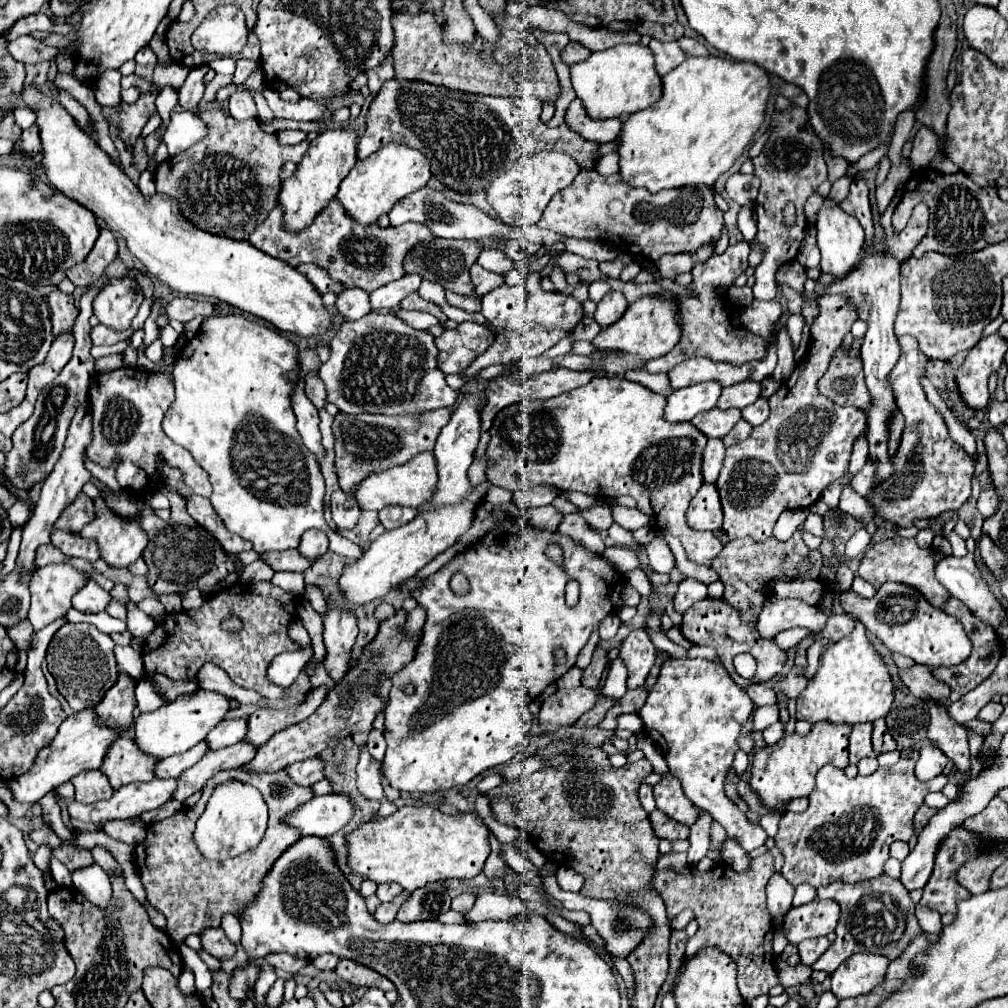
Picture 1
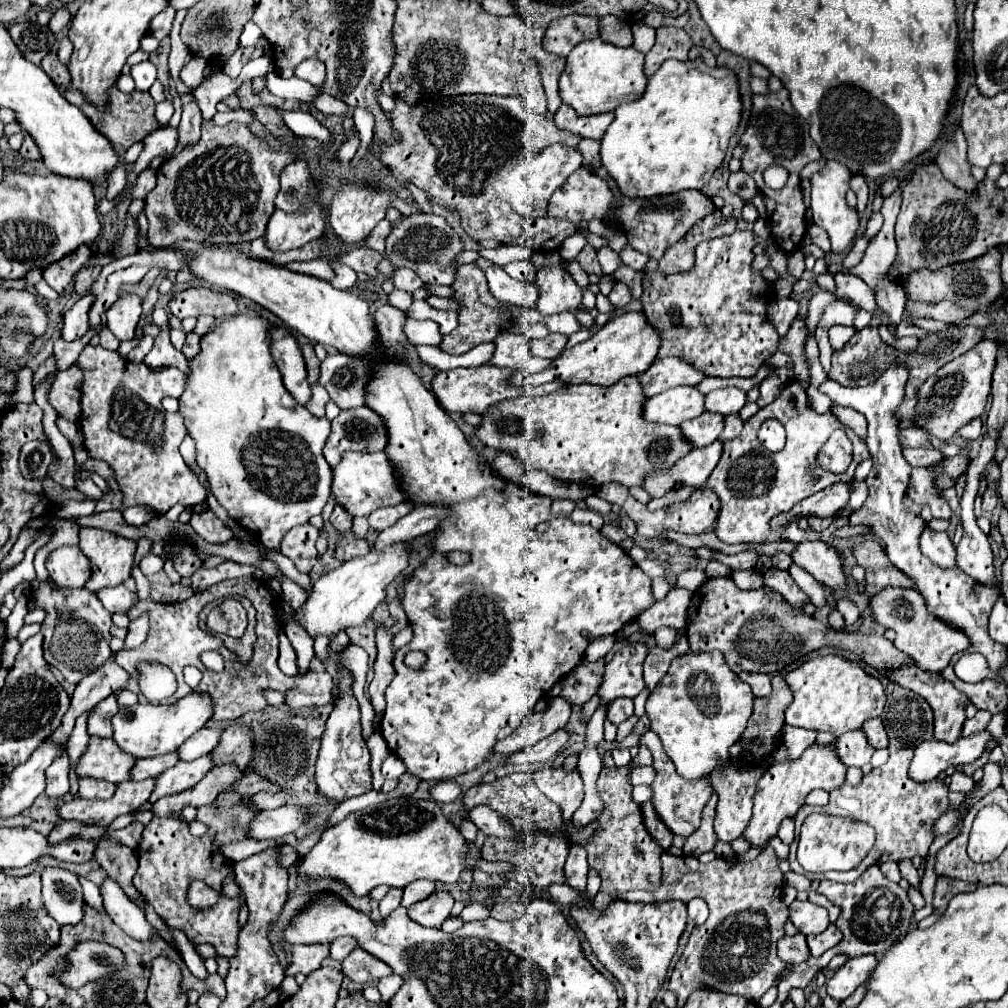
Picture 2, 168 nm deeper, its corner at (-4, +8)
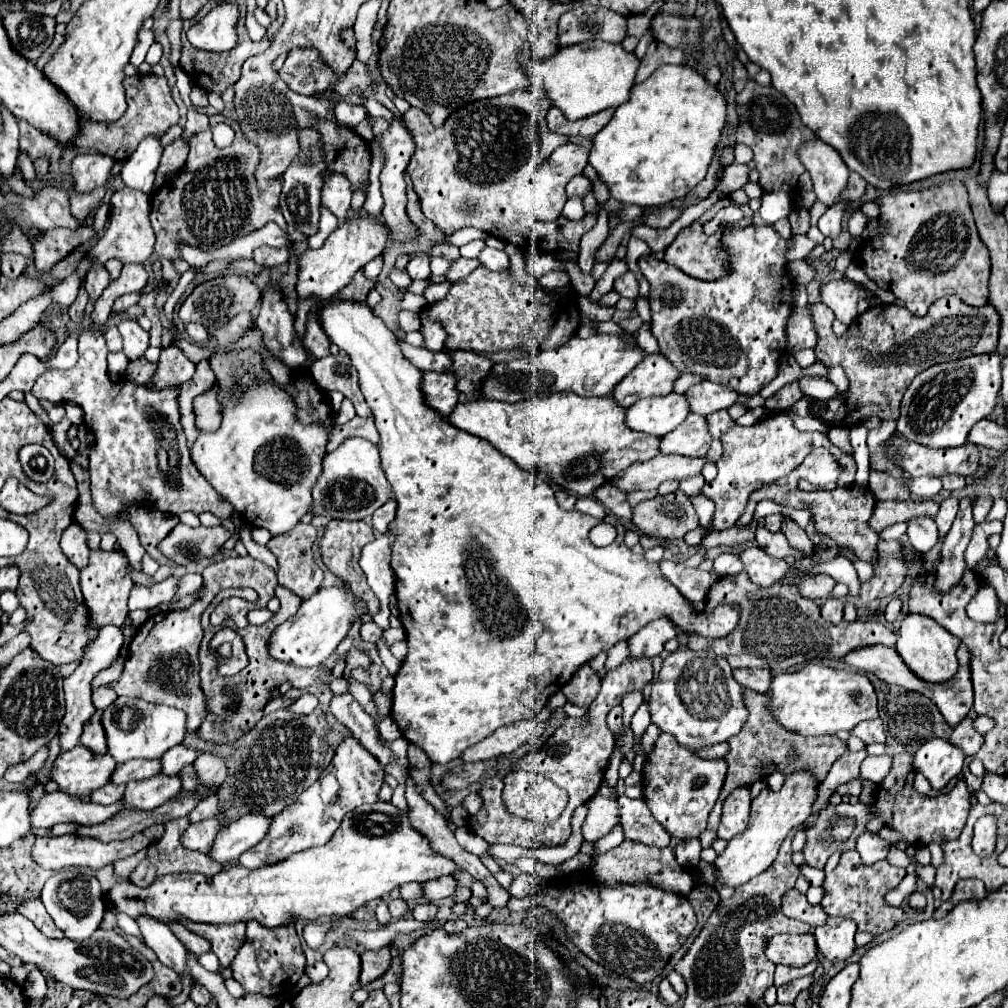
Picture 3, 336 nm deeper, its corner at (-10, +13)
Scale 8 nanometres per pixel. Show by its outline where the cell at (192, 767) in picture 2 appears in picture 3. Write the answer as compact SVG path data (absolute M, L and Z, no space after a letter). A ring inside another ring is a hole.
M157 774L155 778L147 778L143 782L129 782L121 800L121 810L153 810L171 800L179 790L179 776L163 778L163 774Z

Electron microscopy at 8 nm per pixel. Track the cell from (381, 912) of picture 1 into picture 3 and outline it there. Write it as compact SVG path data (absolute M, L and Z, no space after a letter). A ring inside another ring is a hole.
M451 874L451 876L437 878L437 880L427 880L427 882L423 882L425 898L427 898L429 902L435 902L435 900L453 896L455 888L457 888L457 878L455 878L453 874Z

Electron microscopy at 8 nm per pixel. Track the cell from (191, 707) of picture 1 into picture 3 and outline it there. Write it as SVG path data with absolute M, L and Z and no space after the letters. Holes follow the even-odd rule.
M117 696L117 700L103 710L101 724L107 736L107 752L117 762L127 762L131 758L161 758L169 748L181 744L185 734L185 714L181 710L147 704L139 698L127 696Z

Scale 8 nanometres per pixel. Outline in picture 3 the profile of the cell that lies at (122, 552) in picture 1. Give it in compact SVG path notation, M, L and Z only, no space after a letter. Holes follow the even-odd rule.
M93 550L89 558L89 566L81 570L81 592L83 592L83 602L89 612L89 626L91 628L101 628L107 624L113 626L123 626L129 610L127 610L127 600L129 592L133 588L133 580L129 578L129 562L121 552L105 552L105 550Z

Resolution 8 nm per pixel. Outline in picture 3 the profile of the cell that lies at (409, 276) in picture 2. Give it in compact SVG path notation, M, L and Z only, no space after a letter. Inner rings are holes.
M417 254L409 260L407 264L407 272L413 280L425 280L427 274L429 274L429 262L431 258L427 254Z

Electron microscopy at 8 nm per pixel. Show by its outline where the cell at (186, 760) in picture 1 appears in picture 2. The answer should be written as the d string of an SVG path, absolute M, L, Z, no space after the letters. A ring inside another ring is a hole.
M171 751L169 755L159 755L159 757L153 757L153 759L141 759L141 761L137 761L137 767L133 769L133 781L157 777L163 771L171 769L177 761L179 761L177 751Z

